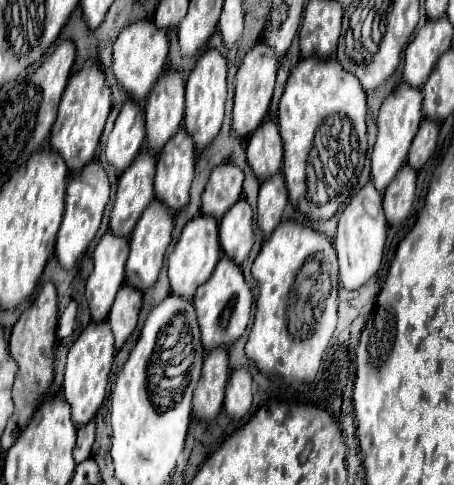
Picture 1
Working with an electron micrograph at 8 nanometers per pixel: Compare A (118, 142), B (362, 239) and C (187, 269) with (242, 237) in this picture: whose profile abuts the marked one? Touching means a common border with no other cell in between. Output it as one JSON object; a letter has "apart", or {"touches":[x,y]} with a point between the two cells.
{"A":"apart","B":"apart","C":{"touches":[219,238]}}

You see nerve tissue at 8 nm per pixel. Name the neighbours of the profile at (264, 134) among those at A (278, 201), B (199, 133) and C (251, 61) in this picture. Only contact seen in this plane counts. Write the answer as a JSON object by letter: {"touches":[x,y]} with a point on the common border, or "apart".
{"A":{"touches":[270,177]},"B":"apart","C":{"touches":[256,128]}}

